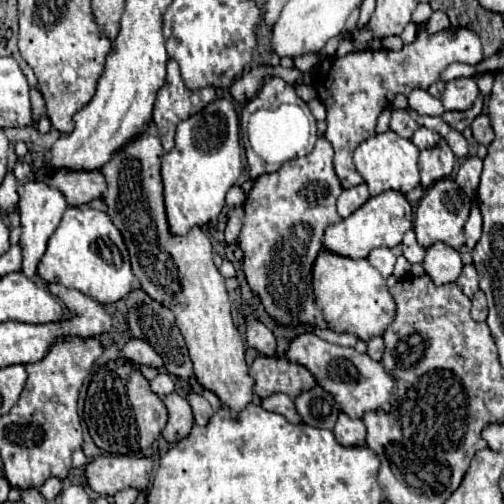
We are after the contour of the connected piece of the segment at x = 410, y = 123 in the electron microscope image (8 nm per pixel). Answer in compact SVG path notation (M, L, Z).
M393 110L393 112L391 112L391 124L389 124L389 128L391 128L395 134L403 136L403 138L411 138L413 132L415 132L419 126L417 126L417 122L407 114L407 110Z

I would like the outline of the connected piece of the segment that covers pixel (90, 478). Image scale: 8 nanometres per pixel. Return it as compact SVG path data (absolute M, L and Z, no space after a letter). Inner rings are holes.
M109 454L97 456L85 466L85 480L99 496L113 496L119 490L135 488L147 490L153 460L135 457L134 454Z

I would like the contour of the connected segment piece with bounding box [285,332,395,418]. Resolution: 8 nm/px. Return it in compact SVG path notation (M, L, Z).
M305 332L289 342L285 358L311 370L317 384L335 398L335 402L349 418L361 418L365 412L377 408L389 410L389 398L395 382L383 372L381 362L373 362L367 354L359 354L355 348L343 348L339 344L325 342L315 334Z

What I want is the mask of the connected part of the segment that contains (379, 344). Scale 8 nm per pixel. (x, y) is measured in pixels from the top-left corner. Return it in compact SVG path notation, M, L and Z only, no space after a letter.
M373 336L373 338L367 342L367 346L369 346L367 354L369 354L373 360L381 360L381 356L383 356L383 340L381 340L379 336Z

